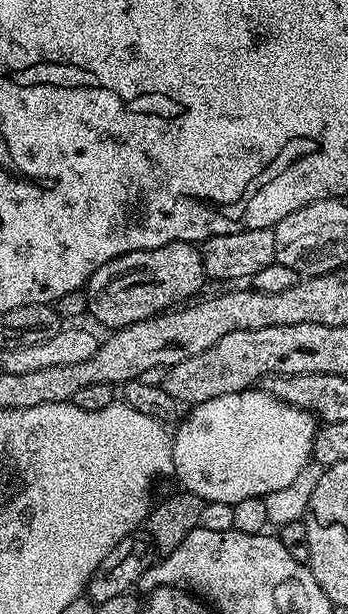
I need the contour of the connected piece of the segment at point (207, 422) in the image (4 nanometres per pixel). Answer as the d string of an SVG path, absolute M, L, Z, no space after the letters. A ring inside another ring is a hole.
M254 387L242 392L231 392L230 395L220 395L193 406L180 424L172 441L172 473L180 481L179 486L185 492L198 495L206 503L220 502L231 506L244 499L267 498L274 491L294 483L302 467L310 463L313 439L318 428L317 418L312 413Z

